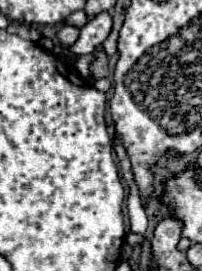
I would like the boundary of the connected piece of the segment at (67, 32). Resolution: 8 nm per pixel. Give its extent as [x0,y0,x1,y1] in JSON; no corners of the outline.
[57,26,79,44]

